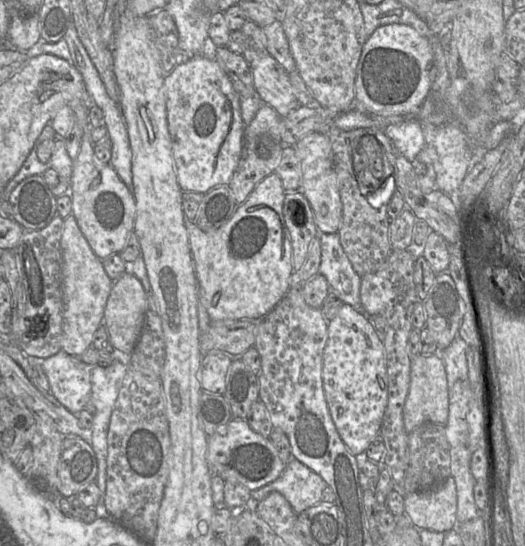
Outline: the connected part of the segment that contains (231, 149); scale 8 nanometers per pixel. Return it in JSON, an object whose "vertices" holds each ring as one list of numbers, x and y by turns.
{"vertices":[[201,55,194,56,179,63,170,74,165,75,164,94,166,104,166,119,171,139,174,168,177,176,177,182,181,190,183,192,196,192,206,194,217,186,228,185,241,156,245,125,241,117,241,109,239,103,240,95,234,89,230,79,220,67,219,63,215,59,208,59]]}

